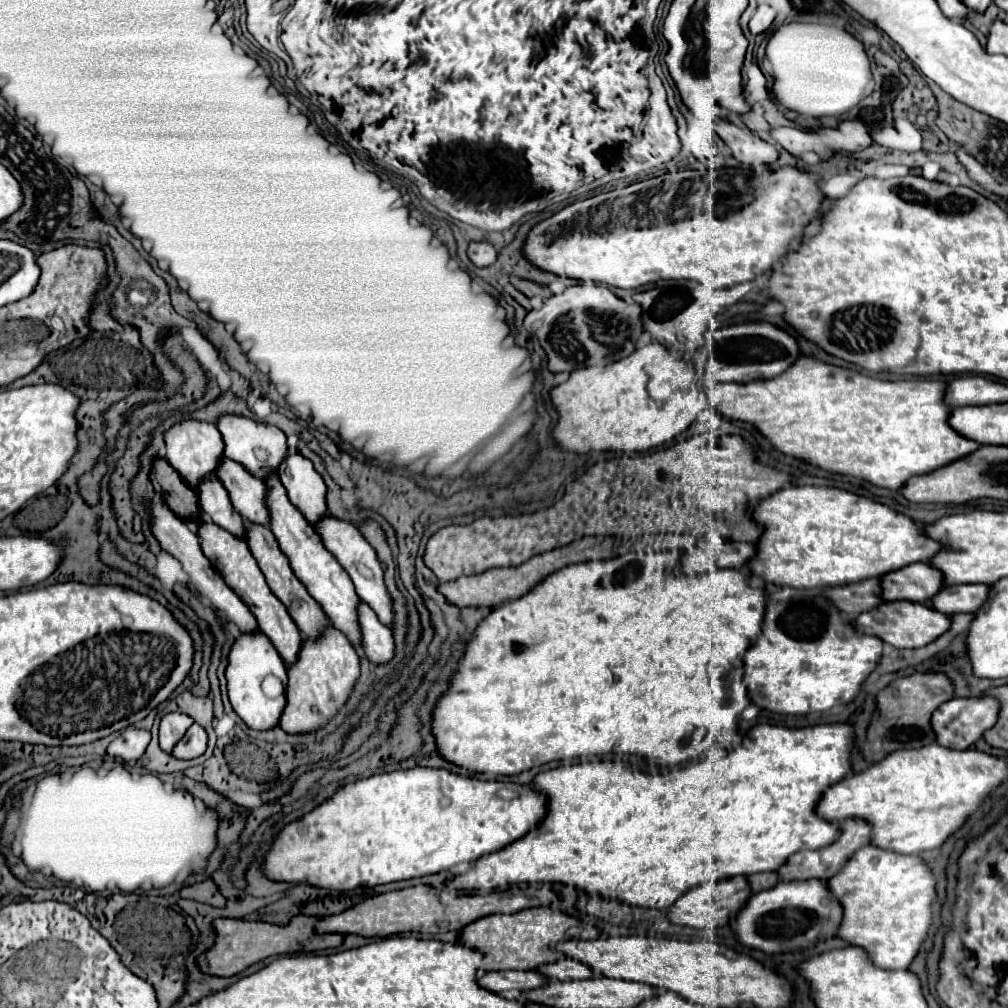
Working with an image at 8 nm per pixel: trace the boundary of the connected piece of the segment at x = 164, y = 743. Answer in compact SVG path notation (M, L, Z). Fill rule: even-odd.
M168 713L160 721L160 747L166 753L172 753L174 745L182 739L182 735L190 729L194 719L182 713Z

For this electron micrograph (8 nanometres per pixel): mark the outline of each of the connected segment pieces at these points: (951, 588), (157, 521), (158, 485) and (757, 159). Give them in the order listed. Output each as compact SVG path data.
M972 583L972 585L946 585L934 599L932 607L946 615L956 613L974 613L978 611L986 597L990 595L990 585Z
M154 501L154 505L152 505L152 517L154 517L154 519L152 519L152 531L154 531L156 539L160 541L160 547L162 547L164 551L168 551L170 555L174 555L174 557L182 563L182 569L186 571L186 575L188 575L190 581L194 583L194 587L196 587L196 591L200 593L200 597L208 599L214 609L226 613L226 617L228 617L230 621L234 621L244 633L254 633L254 631L258 633L260 629L258 629L256 617L254 617L252 611L244 605L244 601L242 601L234 591L230 591L230 587L224 583L224 579L218 575L218 571L212 567L212 563L204 557L204 553L202 553L202 549L200 549L198 535L192 531L192 527L190 527L186 521L178 519L162 501Z
M156 459L154 469L150 471L150 483L162 495L164 503L182 519L186 521L200 521L200 507L198 495L194 489L184 483L184 479L170 467L166 459Z
M720 119L716 125L716 133L732 149L732 155L742 163L772 163L778 159L776 145L762 141L750 129Z

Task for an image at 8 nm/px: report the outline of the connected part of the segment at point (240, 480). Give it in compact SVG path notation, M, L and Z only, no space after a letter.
M224 459L222 467L218 467L218 479L226 487L232 505L248 523L270 527L270 511L266 505L268 485L262 479L254 479L230 459Z

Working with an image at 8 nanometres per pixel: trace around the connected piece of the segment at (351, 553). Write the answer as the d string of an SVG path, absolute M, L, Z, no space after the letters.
M326 517L322 519L322 523L318 523L318 535L324 543L324 547L338 559L338 563L352 575L352 581L356 585L358 596L364 603L367 603L370 608L376 613L380 623L386 627L394 627L394 601L388 593L386 581L384 581L384 569L378 561L376 551L372 549L372 545L362 537L362 533L350 525L348 521L340 521L334 517Z

